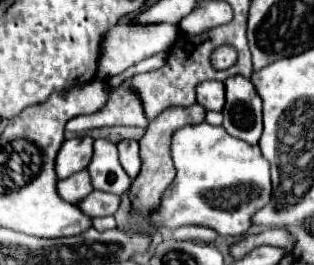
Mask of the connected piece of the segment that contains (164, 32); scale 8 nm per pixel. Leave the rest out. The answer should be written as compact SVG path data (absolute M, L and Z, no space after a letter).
M122 18L114 28L110 28L104 36L102 42L102 50L100 50L100 64L98 64L98 76L100 78L110 78L116 76L120 72L124 72L126 68L138 64L140 60L168 50L174 42L178 40L178 26L174 24L150 24L150 26L136 26L130 24L126 18Z

